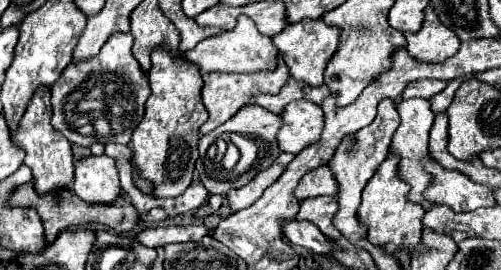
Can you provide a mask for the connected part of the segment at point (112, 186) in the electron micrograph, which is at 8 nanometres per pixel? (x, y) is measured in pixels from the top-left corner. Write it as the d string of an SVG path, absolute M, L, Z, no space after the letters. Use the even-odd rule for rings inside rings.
M107 155L87 157L75 165L73 191L87 203L113 203L123 195L115 159Z

